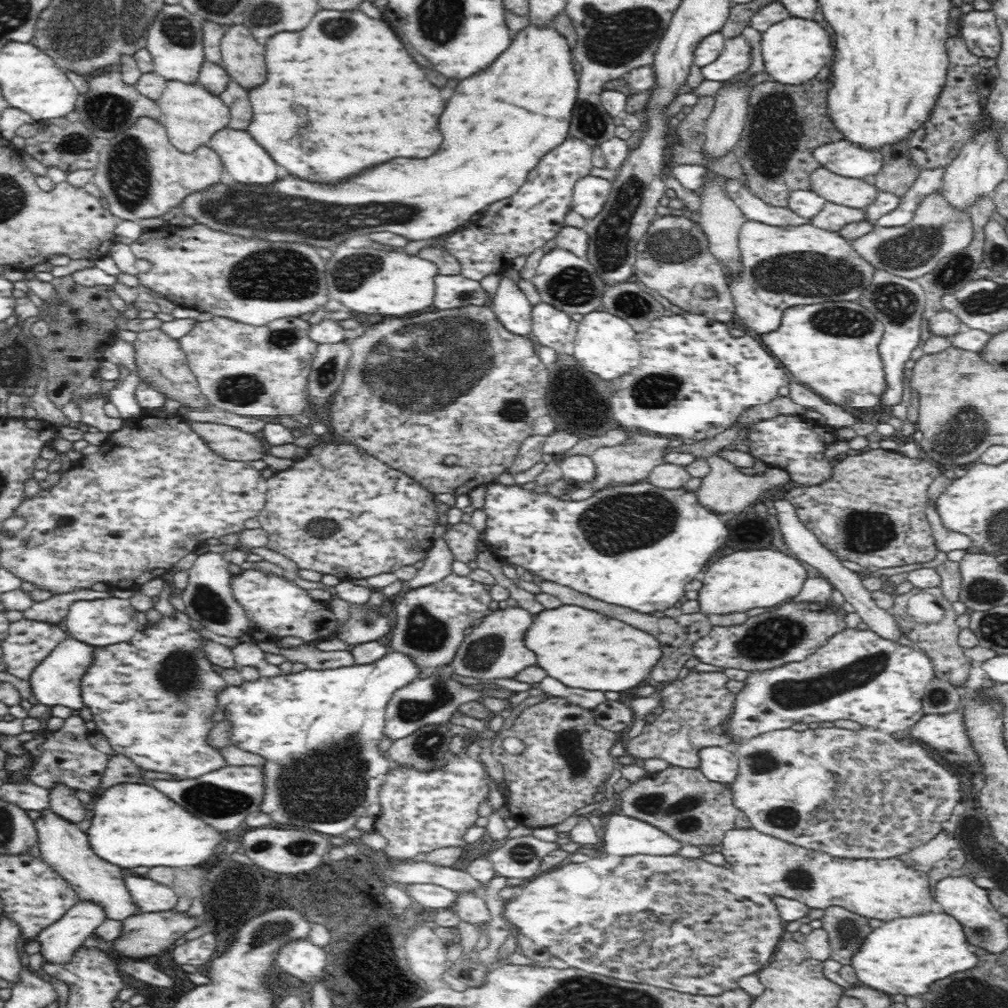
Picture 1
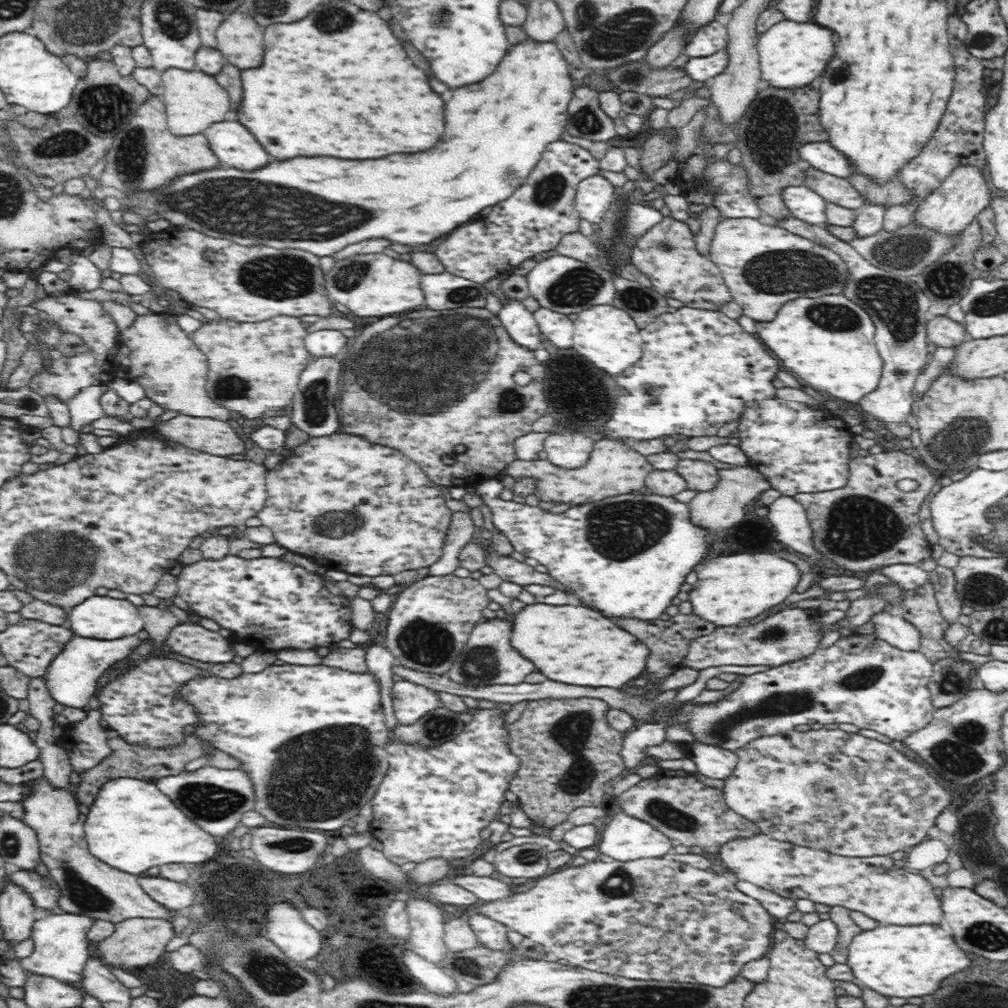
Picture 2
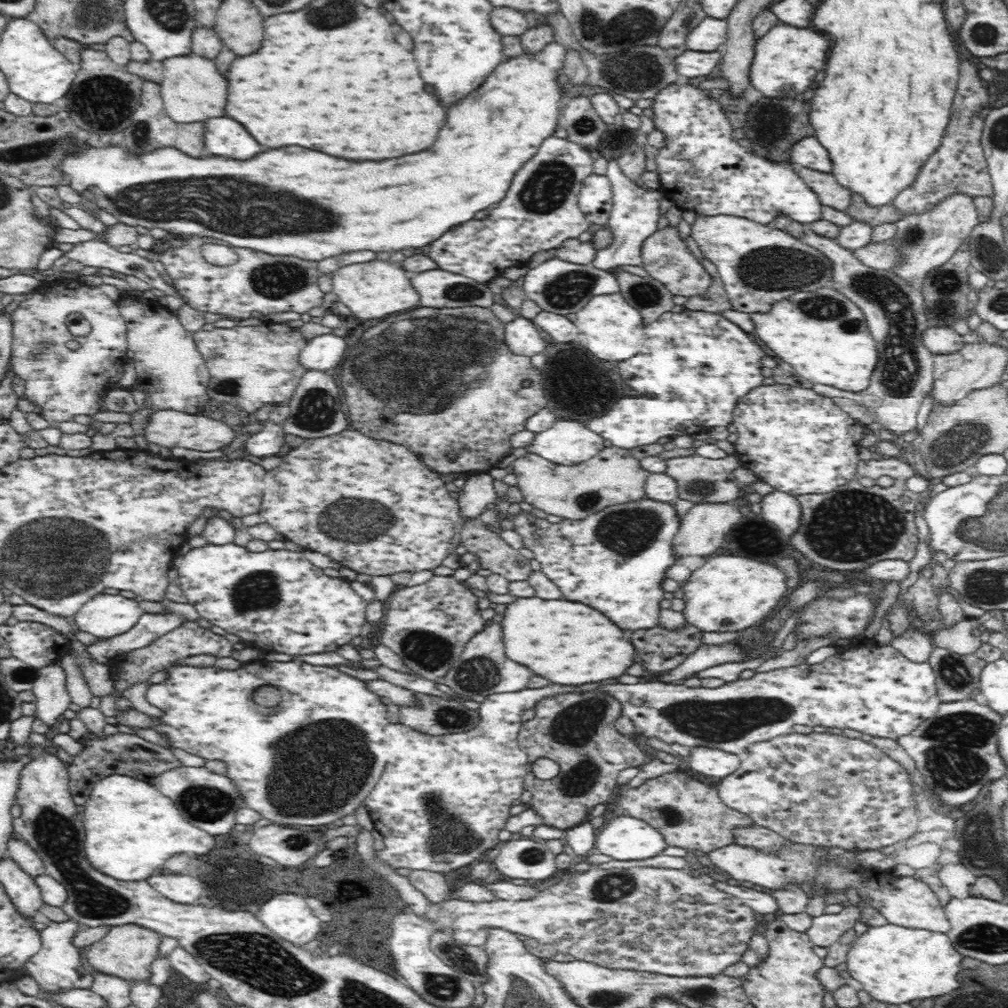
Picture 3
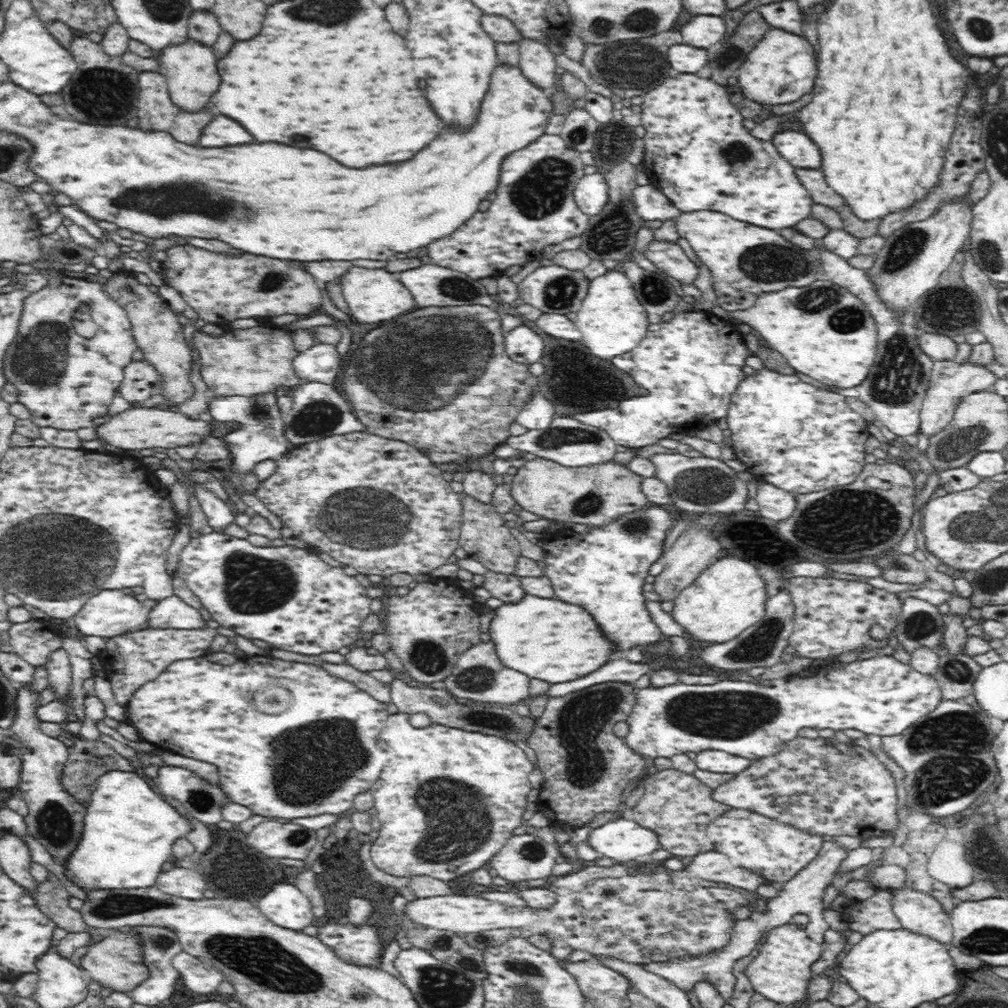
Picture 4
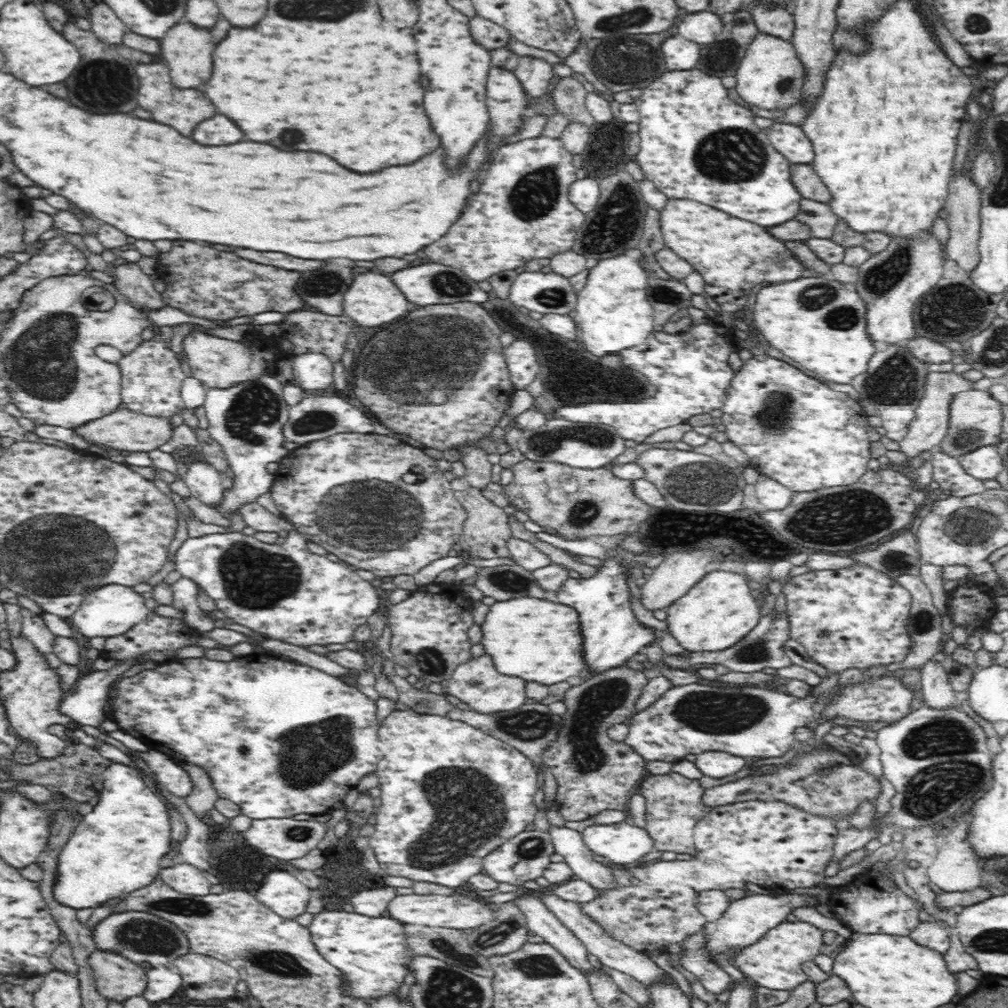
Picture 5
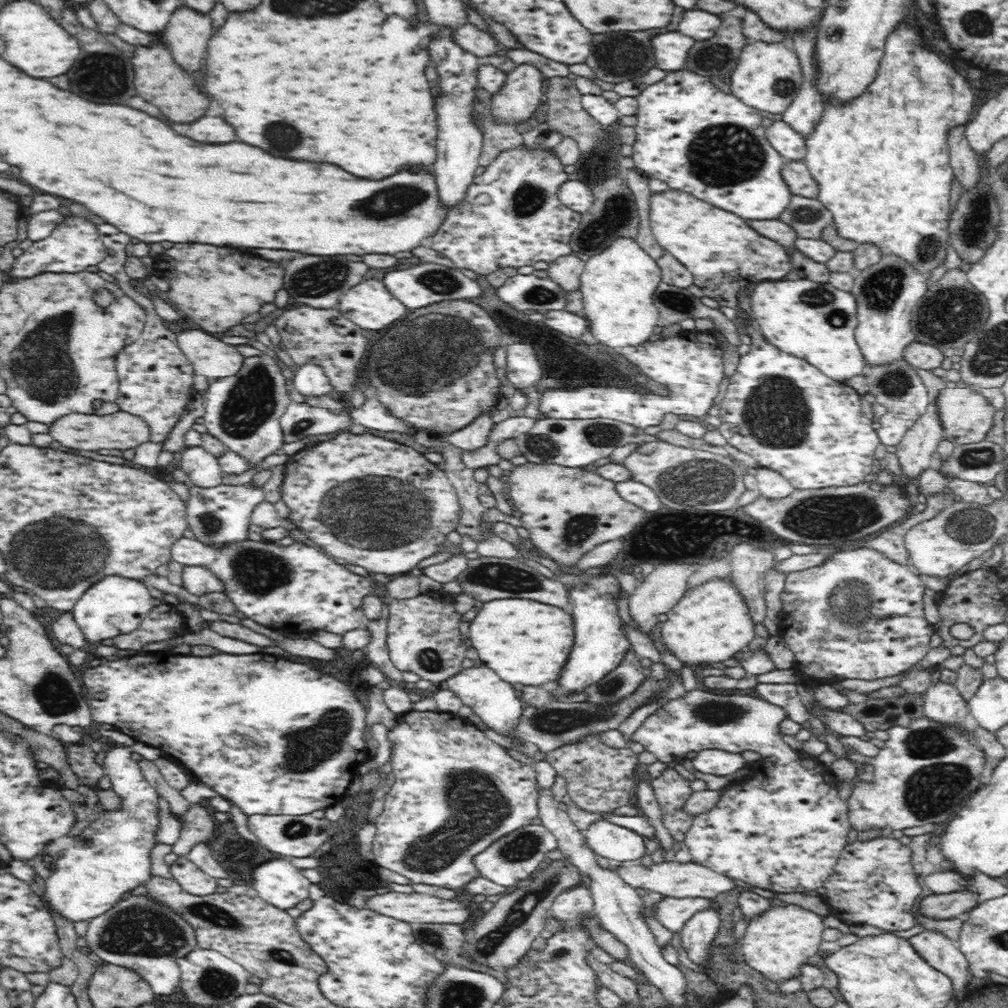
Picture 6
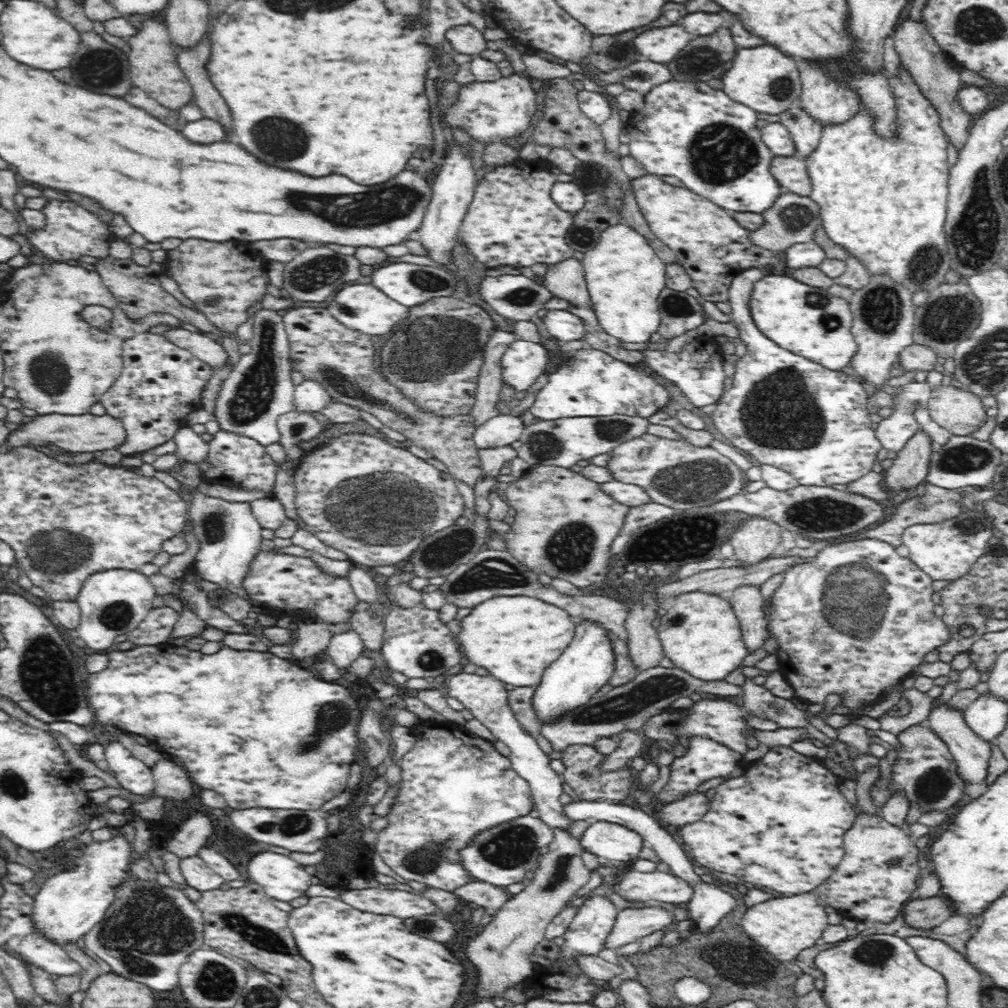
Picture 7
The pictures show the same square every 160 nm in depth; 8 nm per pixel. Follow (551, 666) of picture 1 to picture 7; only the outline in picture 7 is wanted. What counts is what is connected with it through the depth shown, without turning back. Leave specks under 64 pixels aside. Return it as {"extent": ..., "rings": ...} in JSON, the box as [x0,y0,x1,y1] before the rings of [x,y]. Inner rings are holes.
{"extent":[458,596,577,687],"rings":[[[495,596],[474,606],[470,614],[460,621],[458,635],[459,646],[465,662],[470,662],[480,668],[492,672],[504,684],[516,687],[533,686],[541,684],[542,672],[564,652],[564,648],[574,638],[577,620],[565,610],[556,608],[539,598],[531,596]]]}

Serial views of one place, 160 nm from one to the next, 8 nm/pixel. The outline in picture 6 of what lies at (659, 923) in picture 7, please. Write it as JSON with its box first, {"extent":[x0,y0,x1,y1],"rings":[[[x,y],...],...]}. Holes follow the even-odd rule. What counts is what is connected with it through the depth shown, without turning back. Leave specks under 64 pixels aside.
{"extent":[657,897,713,932],"rings":[[[666,897],[657,906],[658,922],[671,930],[671,932],[681,932],[684,923],[696,914],[698,910],[706,908],[712,904],[713,899],[705,898],[670,898]]]}

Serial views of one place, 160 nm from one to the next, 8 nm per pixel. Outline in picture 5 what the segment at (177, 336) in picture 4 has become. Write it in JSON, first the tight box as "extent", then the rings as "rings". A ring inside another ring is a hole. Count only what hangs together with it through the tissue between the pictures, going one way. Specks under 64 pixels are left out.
{"extent":[112,263,167,310],"rings":[[[136,263],[116,264],[112,270],[116,275],[112,283],[136,308],[148,310],[167,306],[161,293],[154,289],[153,278],[146,275]]]}

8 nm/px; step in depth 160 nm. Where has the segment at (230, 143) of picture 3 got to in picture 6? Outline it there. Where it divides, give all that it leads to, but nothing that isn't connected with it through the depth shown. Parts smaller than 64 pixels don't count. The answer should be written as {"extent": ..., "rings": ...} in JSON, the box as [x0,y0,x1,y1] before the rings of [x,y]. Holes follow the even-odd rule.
{"extent":[186,116,238,144],"rings":[[[202,116],[193,123],[188,123],[186,136],[190,136],[196,142],[206,142],[206,144],[224,144],[222,140],[226,142],[238,140],[234,128],[228,122],[224,122],[222,118],[212,118],[212,116]]]}

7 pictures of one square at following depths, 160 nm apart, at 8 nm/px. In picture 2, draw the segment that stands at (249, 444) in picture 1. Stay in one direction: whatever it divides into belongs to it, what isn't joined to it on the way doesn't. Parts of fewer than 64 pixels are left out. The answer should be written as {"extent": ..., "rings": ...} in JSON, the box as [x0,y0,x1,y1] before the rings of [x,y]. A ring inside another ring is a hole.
{"extent":[155,414,244,456],"rings":[[[178,414],[157,422],[155,427],[162,436],[170,437],[189,449],[216,456],[244,453],[244,440],[236,434],[233,422]]]}

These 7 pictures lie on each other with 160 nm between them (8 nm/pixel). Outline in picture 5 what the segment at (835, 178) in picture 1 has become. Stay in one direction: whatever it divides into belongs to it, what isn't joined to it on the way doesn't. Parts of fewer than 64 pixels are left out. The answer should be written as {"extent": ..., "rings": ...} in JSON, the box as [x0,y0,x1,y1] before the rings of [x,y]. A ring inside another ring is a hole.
{"extent":[790,164,830,203],"rings":[[[811,164],[790,165],[790,179],[802,199],[814,200],[820,203],[830,201],[830,191],[822,179],[814,172]]]}

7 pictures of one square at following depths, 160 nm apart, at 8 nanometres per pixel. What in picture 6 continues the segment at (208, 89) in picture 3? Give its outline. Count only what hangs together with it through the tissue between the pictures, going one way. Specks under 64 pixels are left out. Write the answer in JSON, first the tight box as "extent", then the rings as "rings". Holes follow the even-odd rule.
{"extent":[159,5,212,72],"rings":[[[183,5],[170,16],[159,38],[170,47],[176,64],[186,72],[194,72],[202,66],[202,56],[212,34],[210,15]]]}

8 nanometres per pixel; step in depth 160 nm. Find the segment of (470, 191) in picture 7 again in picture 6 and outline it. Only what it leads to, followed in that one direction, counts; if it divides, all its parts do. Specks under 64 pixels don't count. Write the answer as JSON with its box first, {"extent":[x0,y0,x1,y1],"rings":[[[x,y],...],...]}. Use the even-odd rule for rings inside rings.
{"extent":[428,38,483,210],"rings":[[[444,38],[444,40],[432,40],[428,46],[428,52],[432,60],[436,62],[436,70],[440,74],[440,86],[442,94],[446,98],[436,98],[436,112],[438,112],[438,158],[432,164],[434,180],[437,181],[437,191],[440,202],[448,210],[460,204],[466,198],[467,189],[474,182],[476,168],[479,166],[479,158],[483,142],[483,134],[478,130],[474,118],[472,118],[472,106],[474,106],[474,94],[476,94],[477,70],[481,65],[474,53],[466,52],[456,42]]]}

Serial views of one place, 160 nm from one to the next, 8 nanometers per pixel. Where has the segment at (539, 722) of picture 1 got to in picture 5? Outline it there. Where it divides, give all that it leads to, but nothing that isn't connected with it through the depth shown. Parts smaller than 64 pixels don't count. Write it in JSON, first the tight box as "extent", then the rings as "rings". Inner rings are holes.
{"extent":[543,664,649,821],"rings":[[[627,664],[622,665],[620,667],[614,667],[608,670],[605,670],[604,672],[594,674],[590,677],[590,679],[587,679],[584,684],[580,684],[578,686],[573,686],[566,692],[566,697],[564,698],[564,703],[566,703],[566,707],[568,707],[568,710],[566,710],[566,713],[563,716],[563,721],[560,722],[560,729],[558,736],[554,741],[551,742],[551,745],[548,746],[546,752],[543,753],[543,763],[547,768],[550,769],[550,772],[554,774],[556,777],[557,783],[558,783],[558,790],[557,790],[557,797],[555,798],[555,802],[557,806],[560,809],[560,814],[566,819],[567,821],[582,821],[589,819],[593,816],[597,816],[599,812],[602,812],[603,810],[624,810],[628,805],[628,798],[630,797],[630,790],[634,788],[634,786],[638,786],[640,784],[640,780],[646,776],[646,767],[644,766],[647,764],[646,760],[642,759],[641,755],[638,755],[630,746],[627,746],[625,743],[622,743],[621,741],[613,741],[608,736],[608,730],[615,725],[624,723],[626,720],[630,719],[634,713],[633,708],[637,706],[637,702],[639,700],[639,697],[642,695],[642,692],[648,684],[649,680],[644,675],[644,673],[640,670],[636,670],[632,666],[627,666]]]}

